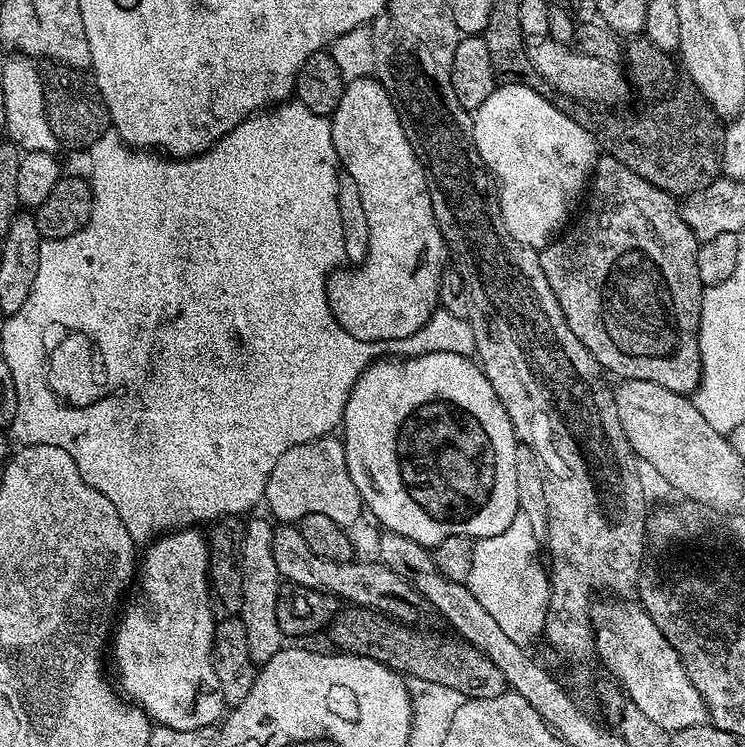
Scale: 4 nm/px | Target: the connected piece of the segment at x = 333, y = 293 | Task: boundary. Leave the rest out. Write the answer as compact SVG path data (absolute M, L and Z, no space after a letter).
M363 76L357 80L350 80L345 83L342 102L338 102L338 110L334 110L331 116L332 137L334 138L334 150L337 161L345 173L358 186L358 194L362 198L362 206L366 210L366 222L370 222L370 250L361 264L349 267L349 272L337 270L328 278L328 305L334 314L334 318L355 340L390 340L406 338L407 335L414 334L416 330L426 325L440 302L440 279L446 267L446 245L444 235L440 233L438 222L434 218L434 206L430 202L428 193L428 175L424 172L424 167L420 165L419 158L414 154L410 142L406 138L406 130L400 121L400 109L390 98L390 94L381 86L379 80L372 76Z

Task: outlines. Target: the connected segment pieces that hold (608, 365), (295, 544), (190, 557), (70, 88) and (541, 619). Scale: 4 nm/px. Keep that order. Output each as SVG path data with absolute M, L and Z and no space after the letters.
M600 154L590 177L586 204L587 200L584 217L547 248L539 249L542 274L546 274L546 282L558 298L570 330L605 373L613 372L621 381L658 382L666 390L688 396L700 385L698 330L706 286L698 274L698 241L682 218L677 197L658 190L646 178L638 178L618 158Z
M281 523L279 527L274 531L272 547L274 563L278 565L281 577L289 585L325 592L349 605L380 612L390 620L416 622L419 618L420 608L425 607L424 598L405 577L390 570L381 562L359 564L359 562L330 562L326 558L318 558L318 554L314 554L314 550L306 546L306 538L302 538L296 524Z
M195 527L182 528L174 532L167 533L147 545L148 553L143 553L142 559L138 564L138 588L144 595L144 604L132 604L128 609L123 609L118 623L114 628L114 635L110 640L112 660L116 663L116 672L120 675L120 688L125 692L127 699L135 707L143 710L149 720L157 725L173 728L174 730L198 730L199 728L212 728L215 720L221 719L220 708L222 709L222 697L220 694L220 683L218 674L214 674L214 662L212 661L212 643L216 637L217 617L212 617L212 608L214 609L214 600L210 595L210 581L208 578L208 541L203 531Z
M48 62L43 65L44 105L50 130L54 130L57 145L87 150L104 132L109 131L108 107L95 79L87 71L65 64Z
M522 511L517 512L514 521L502 532L501 535L479 537L474 542L474 561L468 579L468 589L474 594L478 602L482 603L498 626L514 642L529 647L531 641L540 636L544 631L545 618L548 616L549 594L551 592L551 579L547 569L540 564L534 564L536 554L540 550L540 543L534 536L531 521Z

